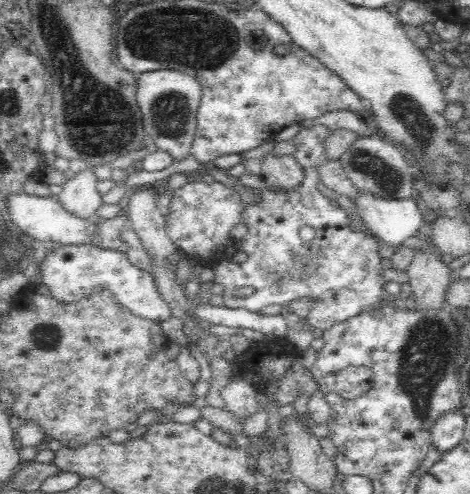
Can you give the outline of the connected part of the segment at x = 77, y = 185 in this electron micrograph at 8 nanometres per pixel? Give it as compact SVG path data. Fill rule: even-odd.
M88 164L86 169L76 173L76 177L66 180L58 194L60 205L78 219L89 221L102 205L101 195L96 190L98 180L94 174L95 167Z

